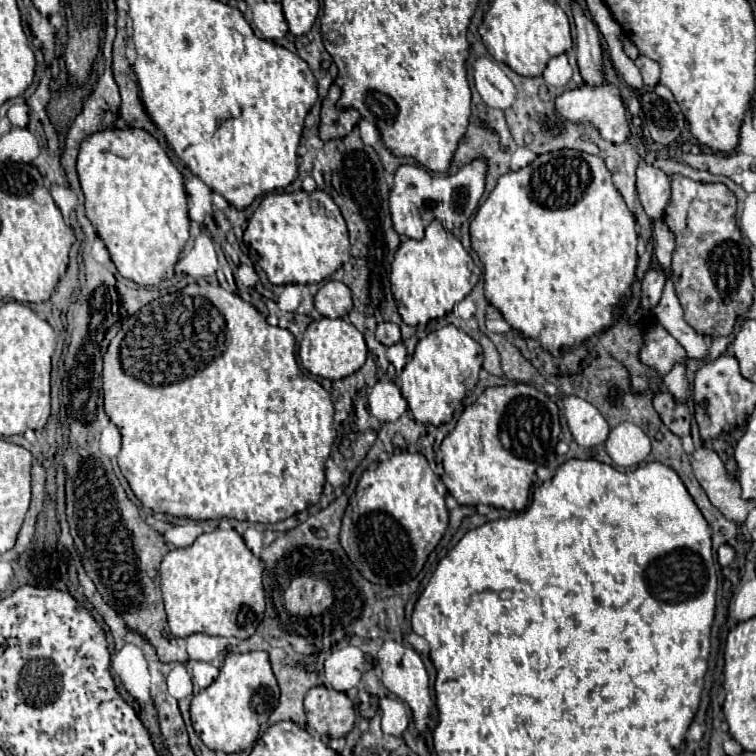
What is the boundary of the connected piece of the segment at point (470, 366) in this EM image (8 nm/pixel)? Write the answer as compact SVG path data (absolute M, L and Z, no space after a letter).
M447 324L423 340L419 340L415 354L403 368L397 382L401 384L403 398L409 404L409 412L423 424L447 424L453 418L457 404L465 398L467 388L473 388L479 380L483 364L483 348L463 330Z

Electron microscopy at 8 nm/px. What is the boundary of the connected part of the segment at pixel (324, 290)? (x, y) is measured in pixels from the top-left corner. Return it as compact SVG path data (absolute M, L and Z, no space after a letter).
M327 280L315 294L315 310L325 318L345 318L351 308L351 290L343 282Z

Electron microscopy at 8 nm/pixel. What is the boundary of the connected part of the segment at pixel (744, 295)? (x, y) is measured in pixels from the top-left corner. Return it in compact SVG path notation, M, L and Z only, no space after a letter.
M685 176L671 178L671 202L663 220L675 234L671 278L685 322L701 336L729 336L741 314L751 310L755 286L751 282L749 246L737 226L737 198L725 184L701 184Z

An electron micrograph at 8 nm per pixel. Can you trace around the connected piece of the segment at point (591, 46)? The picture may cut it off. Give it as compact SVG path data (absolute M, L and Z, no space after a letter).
M573 4L573 16L577 26L577 64L585 84L601 86L605 84L603 72L603 50L599 44L599 30L591 18L583 14L579 4Z

